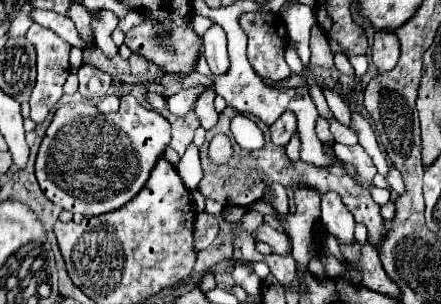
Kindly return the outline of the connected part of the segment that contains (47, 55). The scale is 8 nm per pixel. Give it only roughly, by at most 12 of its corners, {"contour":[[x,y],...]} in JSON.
{"contour":[[33,23],[36,86],[30,118],[42,124],[62,98],[70,44]]}

